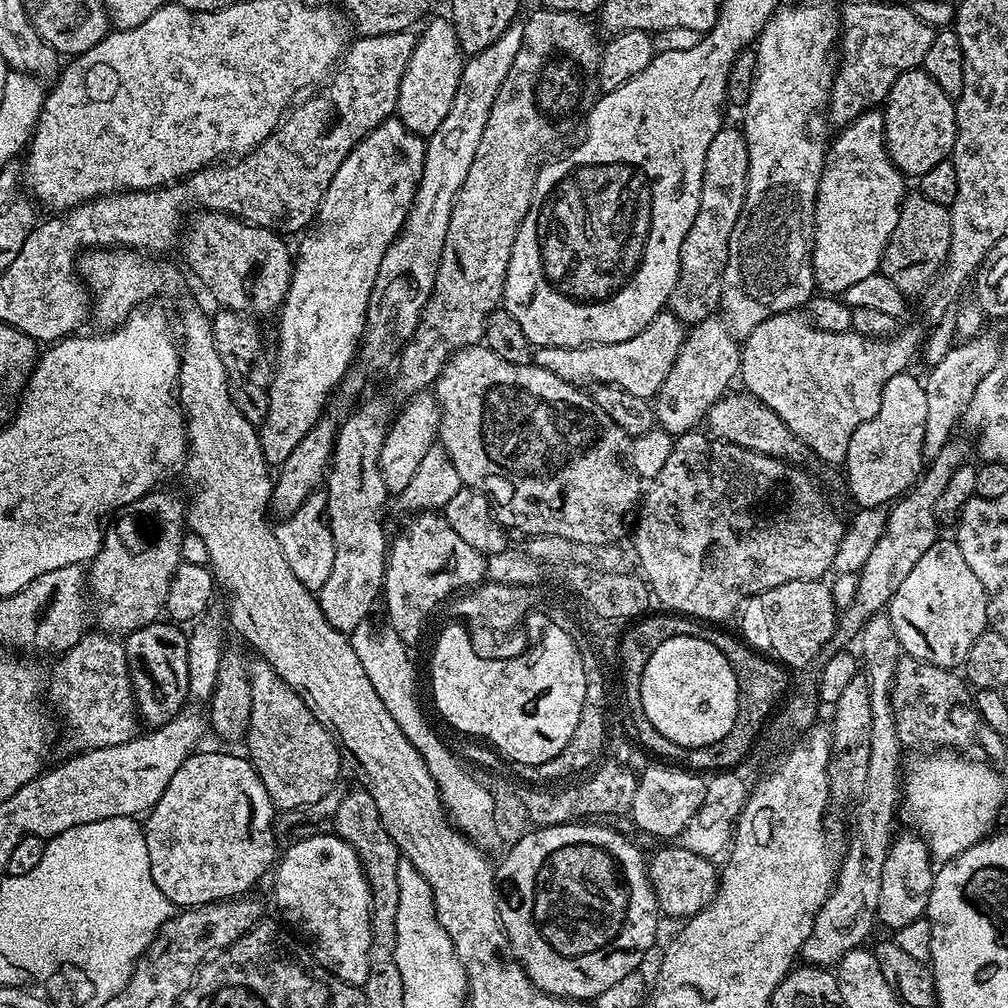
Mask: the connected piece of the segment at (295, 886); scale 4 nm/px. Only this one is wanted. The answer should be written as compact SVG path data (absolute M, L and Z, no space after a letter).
M335 834L329 836L308 836L288 849L283 849L276 872L276 904L296 924L297 933L313 936L311 955L327 972L332 972L342 982L362 986L366 982L366 969L370 954L370 886L360 865L358 854L345 840Z

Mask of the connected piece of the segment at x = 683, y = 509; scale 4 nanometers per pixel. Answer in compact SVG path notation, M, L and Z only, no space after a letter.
M693 430L683 432L672 442L670 456L662 465L662 470L643 489L636 516L636 529L632 532L632 548L634 560L640 563L639 571L646 581L648 591L660 604L665 604L667 611L681 616L694 616L705 622L724 622L727 616L735 617L738 609L749 596L770 590L774 586L782 586L782 582L795 580L819 580L827 577L827 572L833 571L832 563L838 554L838 546L844 537L845 521L840 521L838 513L832 509L828 496L819 488L821 485L815 479L811 480L803 471L803 467L790 464L787 460L779 460L761 452L751 452L737 444L726 444L723 440L713 439L703 431Z

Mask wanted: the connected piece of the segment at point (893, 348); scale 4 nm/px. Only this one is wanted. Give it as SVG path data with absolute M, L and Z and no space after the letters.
M791 311L766 318L766 322L758 322L758 326L754 326L754 330L743 337L739 379L744 380L748 387L745 388L747 395L753 400L761 400L767 408L774 410L774 414L778 414L778 418L790 426L793 434L802 438L806 446L810 446L813 457L821 456L825 465L840 466L848 459L850 438L854 438L854 430L878 414L886 382L905 371L915 356L917 359L926 332L916 324L908 324L890 336L860 336L851 330L822 330L812 325L811 319L804 317L803 320L796 315L800 314Z

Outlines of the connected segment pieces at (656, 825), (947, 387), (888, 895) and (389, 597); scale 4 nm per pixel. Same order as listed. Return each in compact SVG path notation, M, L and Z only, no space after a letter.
M656 762L639 773L634 790L634 806L630 819L637 829L649 832L652 836L679 837L680 831L694 818L698 806L702 806L705 777L692 770L680 766L669 766L664 762Z
M981 334L978 336L972 337L971 340L967 342L960 342L957 343L953 348L948 351L946 354L946 358L942 358L942 362L938 362L938 366L934 366L933 368L928 368L926 374L928 374L928 377L923 377L922 383L924 386L924 389L926 390L926 438L924 439L924 458L925 461L932 460L936 455L940 453L942 450L942 446L946 446L949 442L949 440L953 439L954 432L952 432L952 427L955 426L956 420L957 424L958 421L961 419L961 416L963 415L965 409L968 407L968 403L970 402L970 398L974 396L976 393L976 390L978 386L980 385L980 382L982 378L986 378L986 374L990 374L990 370L994 370L994 366L998 361L1000 360L1000 345L1002 343L1001 337L998 338L996 336L987 336L987 334Z
M897 835L893 839L890 850L886 854L886 866L882 866L882 887L878 893L876 918L889 930L901 928L909 922L925 919L930 902L934 857L919 836L907 835Z
M439 511L422 512L409 520L412 521L401 530L397 540L391 541L388 549L384 566L382 608L384 604L388 611L387 627L398 634L403 644L412 646L419 638L428 615L440 603L443 605L449 598L474 588L485 579L484 571L487 570L489 561L483 552L462 542L462 538L458 538L458 533Z

